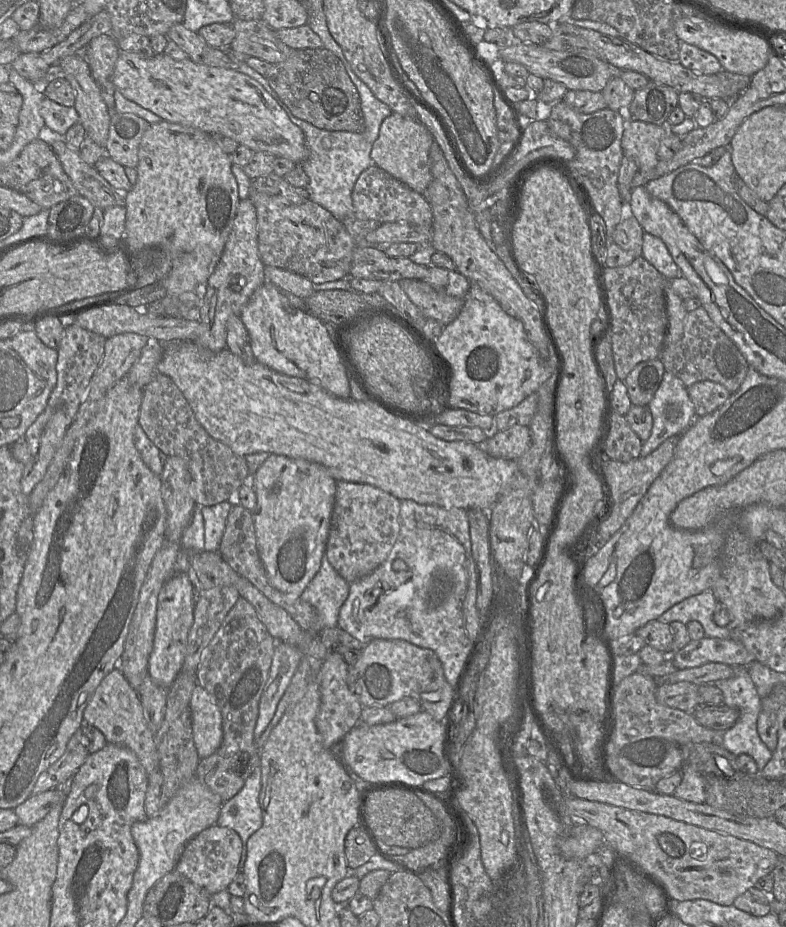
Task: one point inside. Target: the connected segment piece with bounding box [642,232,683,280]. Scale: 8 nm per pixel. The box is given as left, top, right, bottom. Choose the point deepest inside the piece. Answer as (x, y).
(654, 250)

